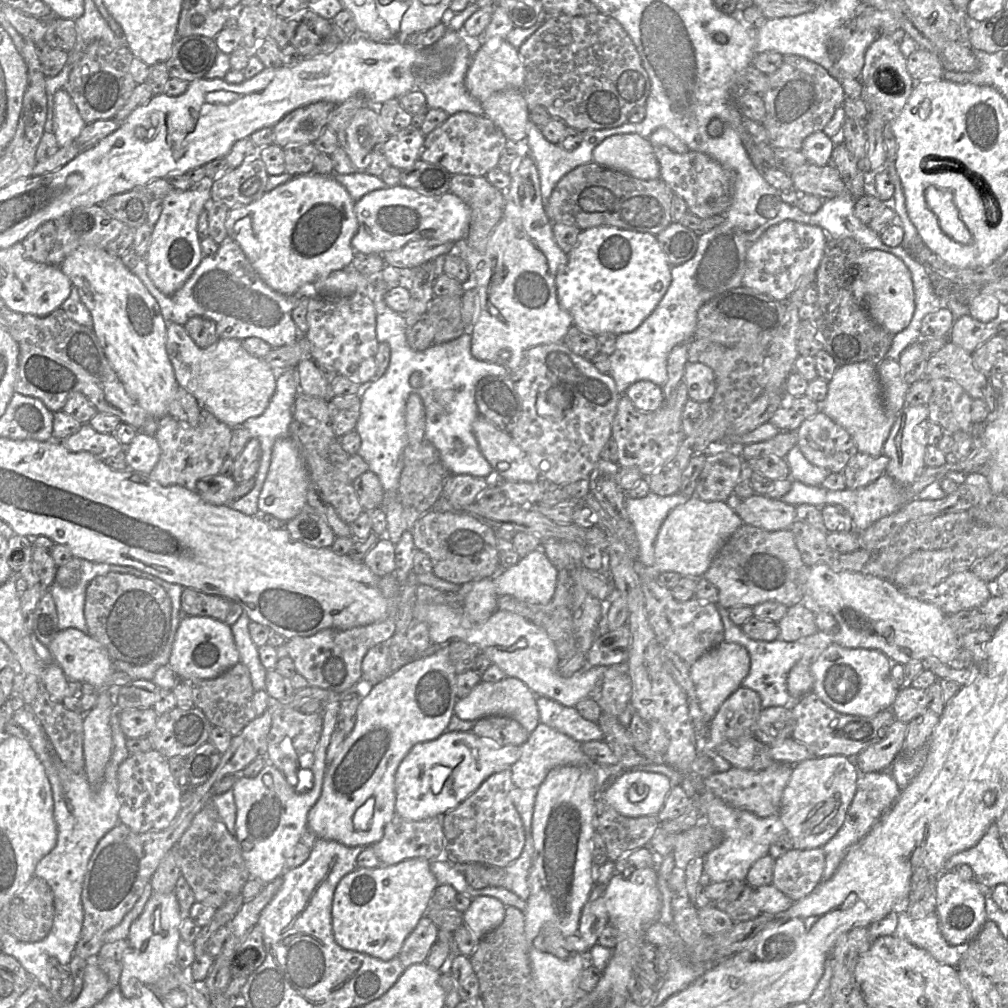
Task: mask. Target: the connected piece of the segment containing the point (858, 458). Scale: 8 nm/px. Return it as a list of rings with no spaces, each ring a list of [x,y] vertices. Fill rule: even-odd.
[[[857,452],[848,462],[843,471],[846,480],[846,489],[858,489],[876,481],[885,472],[889,458],[882,454],[872,457],[868,454]]]

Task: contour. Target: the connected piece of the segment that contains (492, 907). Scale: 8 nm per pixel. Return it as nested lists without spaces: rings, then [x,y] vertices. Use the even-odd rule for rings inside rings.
[[[490,896],[472,898],[470,906],[463,913],[464,925],[480,939],[483,935],[496,929],[504,920],[505,905]]]

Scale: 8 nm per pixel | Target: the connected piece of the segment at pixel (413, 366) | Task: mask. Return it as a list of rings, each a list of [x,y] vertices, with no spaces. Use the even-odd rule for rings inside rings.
[[[384,282],[372,285],[377,341],[389,344],[390,360],[385,373],[364,386],[360,393],[360,416],[355,430],[361,438],[361,445],[357,454],[368,464],[369,471],[377,475],[386,492],[398,491],[404,468],[403,453],[408,444],[406,401],[410,394],[415,393],[422,398],[425,407],[425,439],[439,451],[440,462],[451,474],[492,479],[496,474],[481,453],[472,428],[479,415],[475,390],[483,377],[510,376],[510,371],[502,365],[480,361],[472,356],[469,329],[454,340],[433,344],[424,351],[411,349],[406,339],[411,321],[386,305],[384,297],[388,290],[389,286]]]

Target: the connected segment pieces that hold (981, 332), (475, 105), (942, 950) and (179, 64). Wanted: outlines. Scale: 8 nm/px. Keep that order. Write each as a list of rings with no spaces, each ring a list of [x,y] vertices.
[[[969,314],[955,320],[949,333],[949,340],[973,353],[981,344],[997,335],[998,321],[981,322]]]
[[[469,4],[462,12],[449,16],[447,32],[434,44],[435,50],[451,53],[447,70],[436,76],[425,75],[423,72],[418,74],[418,89],[426,96],[427,106],[430,109],[444,110],[450,116],[457,112],[469,112],[484,116],[482,103],[474,98],[465,86],[465,76],[471,63],[471,53],[465,43],[465,35],[462,29],[465,21],[478,9],[476,4]]]
[[[900,911],[893,935],[926,950],[941,964],[956,967],[960,961],[963,947],[953,946],[944,939],[936,913],[912,918],[905,911]]]
[[[190,35],[177,39],[165,62],[170,77],[187,82],[204,78],[213,66],[218,51],[215,39],[209,37]]]

